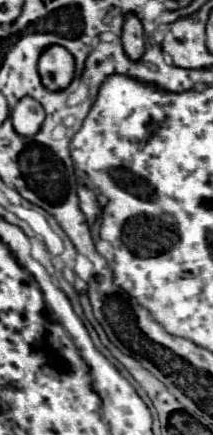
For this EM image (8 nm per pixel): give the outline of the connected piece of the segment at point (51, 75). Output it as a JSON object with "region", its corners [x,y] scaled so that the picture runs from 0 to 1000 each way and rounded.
{"region":[[[230,106],[183,133],[183,170],[230,207],[296,207],[333,193],[352,175],[352,138],[333,120],[296,106]]]}

